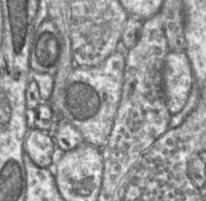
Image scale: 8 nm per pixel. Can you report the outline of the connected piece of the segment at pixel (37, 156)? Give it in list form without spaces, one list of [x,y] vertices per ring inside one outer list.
[[[31,127],[24,139],[23,150],[41,168],[52,168],[56,160],[56,145],[51,132]]]

